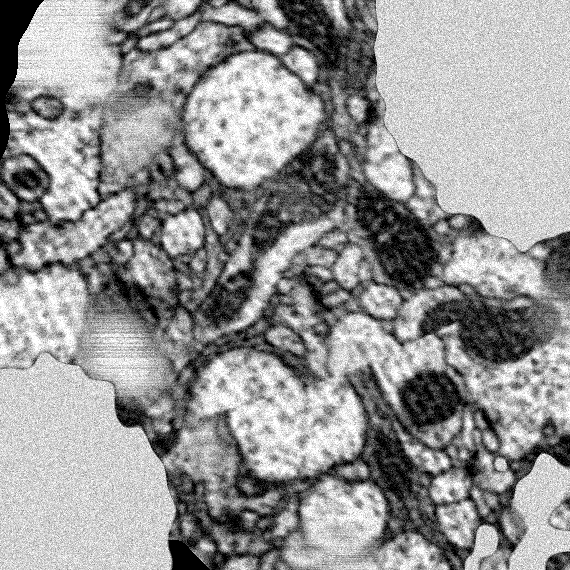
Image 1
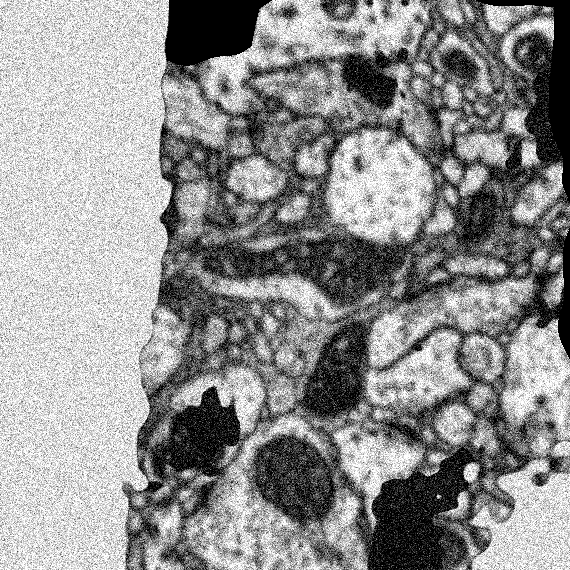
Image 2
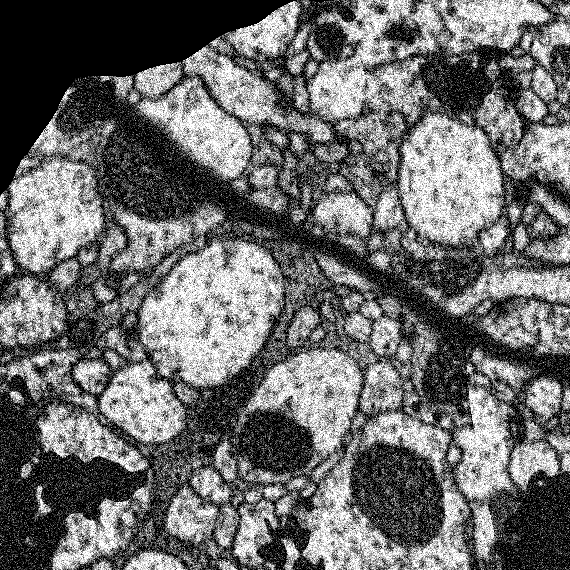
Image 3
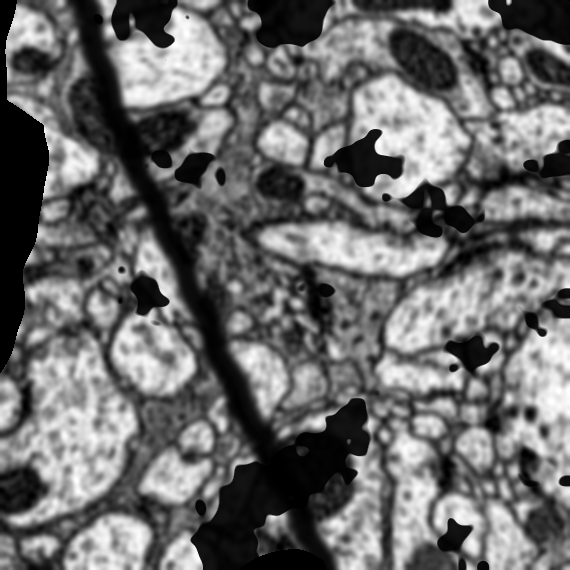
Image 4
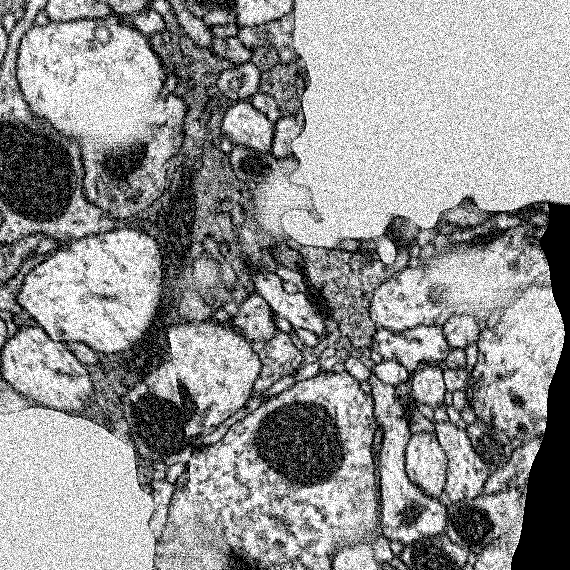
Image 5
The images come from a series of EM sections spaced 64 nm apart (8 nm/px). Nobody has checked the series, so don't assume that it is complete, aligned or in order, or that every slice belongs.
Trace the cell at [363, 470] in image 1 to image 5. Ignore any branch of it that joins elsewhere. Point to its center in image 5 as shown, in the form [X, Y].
[84, 354]

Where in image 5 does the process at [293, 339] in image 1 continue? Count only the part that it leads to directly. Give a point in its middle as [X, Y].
[194, 307]

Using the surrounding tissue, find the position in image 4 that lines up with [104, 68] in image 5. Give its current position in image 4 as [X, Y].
[154, 62]

